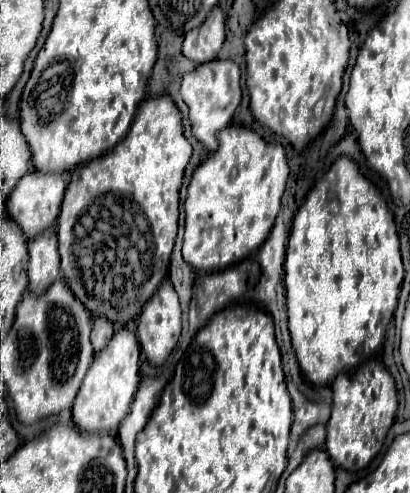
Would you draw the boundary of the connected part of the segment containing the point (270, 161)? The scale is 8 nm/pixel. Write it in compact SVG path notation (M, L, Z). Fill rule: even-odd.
M231 124L217 142L217 150L193 170L185 200L183 258L205 272L237 264L265 242L289 178L283 146L265 142L257 132Z

